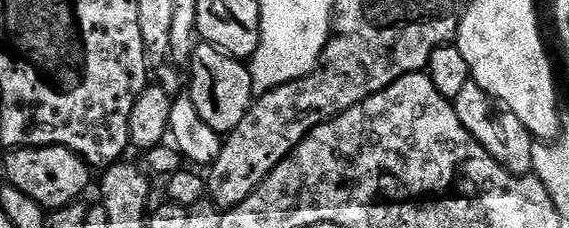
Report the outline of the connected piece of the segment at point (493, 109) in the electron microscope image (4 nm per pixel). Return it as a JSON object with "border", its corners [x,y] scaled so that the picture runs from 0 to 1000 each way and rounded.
{"border":[[[830,360],[814,377],[814,395],[807,395],[793,452],[800,500],[807,500],[807,535],[814,535],[814,553],[851,640],[856,675],[870,693],[870,711],[877,711],[905,772],[928,772],[935,759],[940,605],[923,566],[919,535],[905,518],[902,491],[882,482],[852,390]]]}

